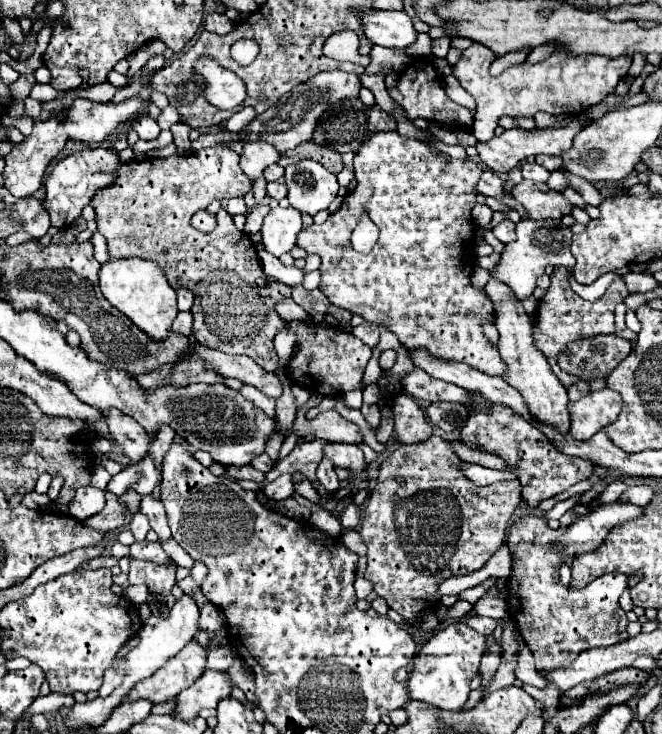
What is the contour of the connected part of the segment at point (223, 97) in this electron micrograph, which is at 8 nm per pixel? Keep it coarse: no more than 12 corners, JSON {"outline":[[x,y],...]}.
{"outline":[[198,59],[194,71],[206,79],[206,99],[234,109],[246,97],[238,75],[212,59]]}

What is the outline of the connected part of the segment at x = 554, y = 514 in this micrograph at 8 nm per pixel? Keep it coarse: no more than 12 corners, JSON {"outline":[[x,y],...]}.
{"outline":[[581,495],[558,502],[546,512],[547,519],[559,520],[574,507]]}

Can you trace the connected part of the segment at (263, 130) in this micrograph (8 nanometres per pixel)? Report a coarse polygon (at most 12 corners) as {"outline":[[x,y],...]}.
{"outline":[[318,73],[250,121],[246,141],[290,151],[330,103],[356,99],[356,73]]}

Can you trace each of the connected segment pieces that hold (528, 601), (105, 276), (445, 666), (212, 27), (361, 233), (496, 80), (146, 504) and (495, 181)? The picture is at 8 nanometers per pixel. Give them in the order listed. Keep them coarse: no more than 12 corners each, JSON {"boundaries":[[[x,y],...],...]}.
{"boundaries":[[[612,501],[508,535],[508,617],[536,667],[628,637],[628,577],[581,589],[560,565],[592,553],[646,507]],[[108,259],[102,295],[152,339],[178,313],[158,263]],[[454,621],[412,661],[410,697],[460,711],[486,651]],[[212,11],[204,19],[204,29],[226,35],[234,29],[224,13]],[[362,215],[352,233],[352,247],[370,253],[378,227]],[[464,49],[452,67],[476,99],[472,133],[500,117],[580,115],[614,93],[630,57],[552,53],[500,77],[496,55]],[[142,495],[140,511],[160,541],[170,539],[160,499]],[[484,169],[478,179],[478,193],[500,197],[502,179]]]}

